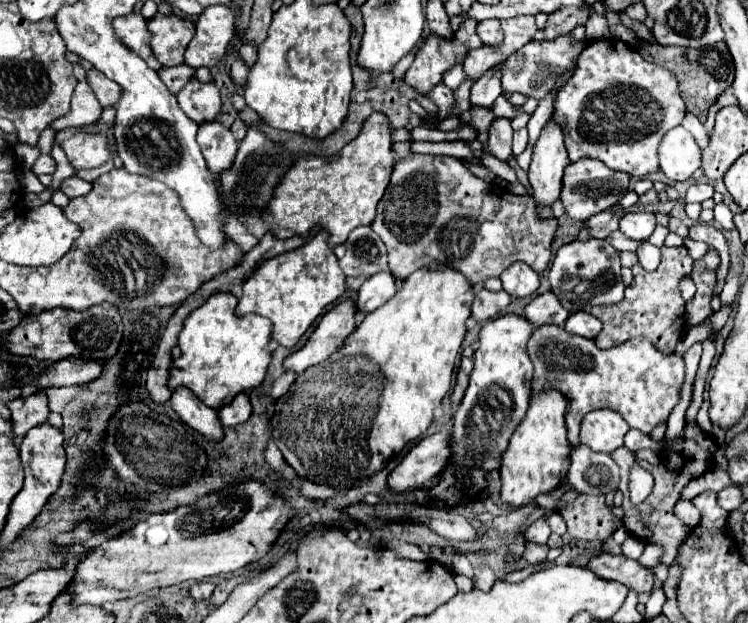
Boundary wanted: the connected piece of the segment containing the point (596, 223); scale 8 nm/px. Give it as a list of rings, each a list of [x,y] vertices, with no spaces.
[[[615,204],[611,208],[603,210],[601,214],[595,214],[595,218],[589,218],[585,224],[591,230],[591,236],[607,238],[613,230],[617,230],[621,214],[625,214],[625,208],[621,204]]]

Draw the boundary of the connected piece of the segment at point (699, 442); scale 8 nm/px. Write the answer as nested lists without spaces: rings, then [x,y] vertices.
[[[687,424],[681,438],[673,446],[669,446],[667,450],[661,452],[663,464],[647,468],[653,474],[655,484],[653,484],[651,494],[641,504],[633,504],[629,500],[629,472],[631,472],[631,468],[627,468],[627,464],[621,464],[621,450],[615,450],[615,454],[611,454],[615,458],[615,462],[621,466],[621,486],[619,486],[619,490],[623,492],[623,510],[625,510],[623,526],[633,536],[637,536],[645,542],[661,544],[665,548],[665,554],[661,556],[663,564],[669,564],[669,566],[673,564],[677,550],[681,548],[683,540],[691,532],[689,526],[685,526],[681,520],[677,520],[673,516],[673,506],[681,498],[681,490],[687,486],[687,482],[693,480],[693,478],[699,478],[701,474],[705,474],[713,466],[715,450],[717,450],[717,444],[697,424]]]

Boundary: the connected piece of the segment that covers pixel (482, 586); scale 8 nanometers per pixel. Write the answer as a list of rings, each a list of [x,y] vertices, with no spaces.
[[[475,566],[475,586],[479,590],[491,590],[491,586],[495,584],[495,572],[489,566]]]

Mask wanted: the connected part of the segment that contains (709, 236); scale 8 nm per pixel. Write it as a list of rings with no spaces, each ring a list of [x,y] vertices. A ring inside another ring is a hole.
[[[695,224],[691,228],[691,234],[693,234],[693,240],[701,240],[701,242],[715,246],[715,250],[719,252],[719,258],[721,258],[721,264],[717,268],[717,278],[725,278],[729,272],[729,248],[727,248],[723,232],[711,224]]]

